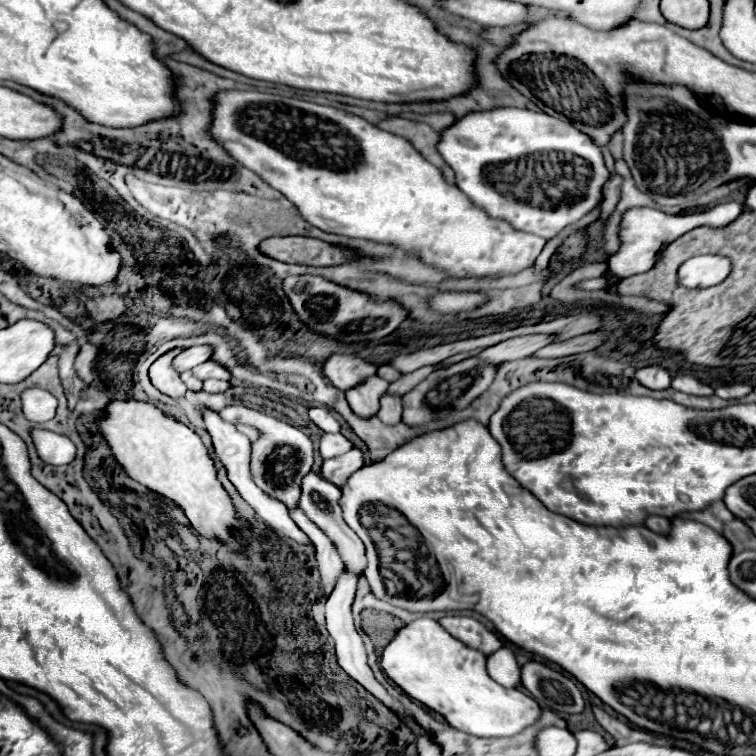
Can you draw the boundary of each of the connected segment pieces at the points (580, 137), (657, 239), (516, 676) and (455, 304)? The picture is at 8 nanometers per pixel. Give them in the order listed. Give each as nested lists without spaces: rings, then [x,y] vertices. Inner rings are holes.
[[[492,108],[492,110],[470,112],[454,120],[454,124],[450,124],[440,132],[436,150],[444,158],[444,162],[454,170],[456,186],[470,200],[474,200],[478,208],[482,208],[492,218],[508,222],[516,230],[542,236],[544,240],[554,238],[564,226],[576,222],[588,210],[592,210],[598,204],[600,186],[610,176],[604,164],[602,150],[594,144],[594,140],[590,140],[590,136],[578,132],[568,120],[558,120],[544,112],[532,112],[526,108]],[[534,152],[574,154],[582,156],[590,164],[592,168],[590,184],[584,186],[582,192],[578,192],[578,200],[574,200],[574,204],[564,204],[558,208],[538,208],[520,200],[506,198],[502,192],[498,192],[496,184],[488,182],[486,174],[490,172],[490,168],[496,168],[510,160],[520,160],[522,156],[530,156]]]
[[[724,202],[710,210],[704,210],[698,214],[686,214],[686,216],[664,214],[656,208],[628,208],[620,218],[620,228],[618,228],[620,248],[608,258],[608,268],[612,274],[622,274],[622,276],[634,276],[634,274],[648,272],[650,268],[654,268],[658,264],[666,246],[670,246],[682,234],[686,234],[694,228],[700,228],[700,226],[724,228],[724,226],[732,224],[740,214],[742,214],[742,204],[738,204],[738,202]]]
[[[502,646],[488,656],[486,668],[490,678],[506,688],[516,688],[520,684],[520,666],[516,662],[514,652],[507,646]]]
[[[442,292],[432,296],[432,310],[436,312],[458,312],[458,310],[472,310],[486,302],[486,296],[478,292]]]

